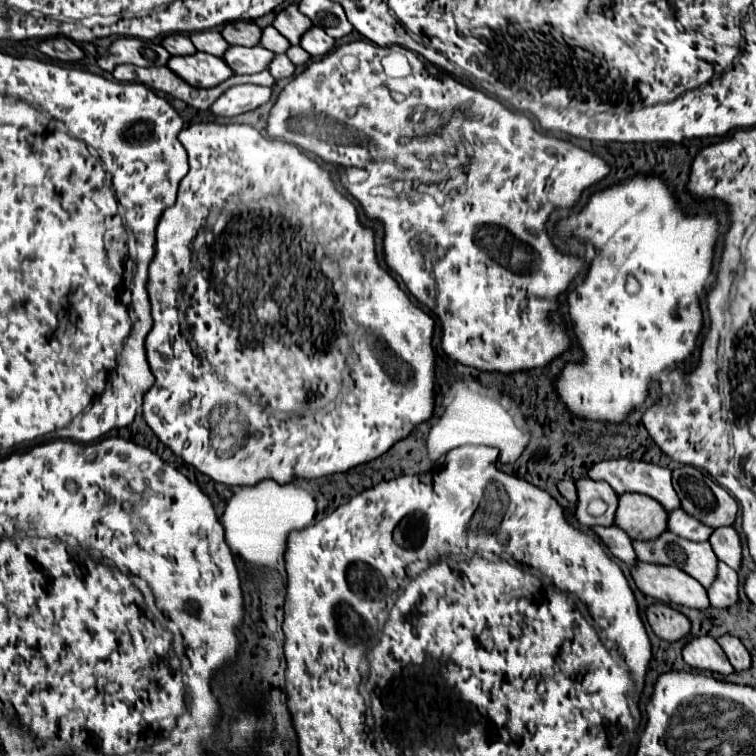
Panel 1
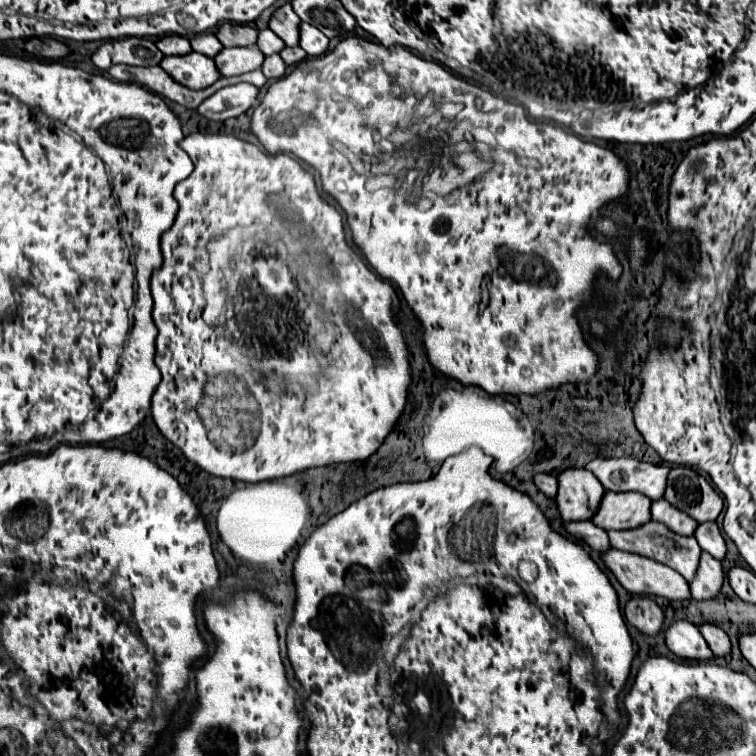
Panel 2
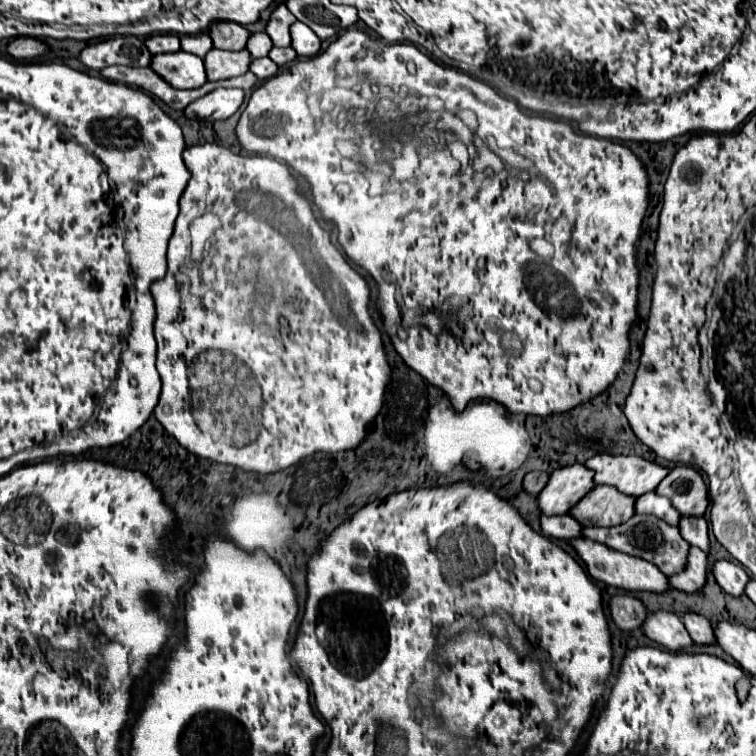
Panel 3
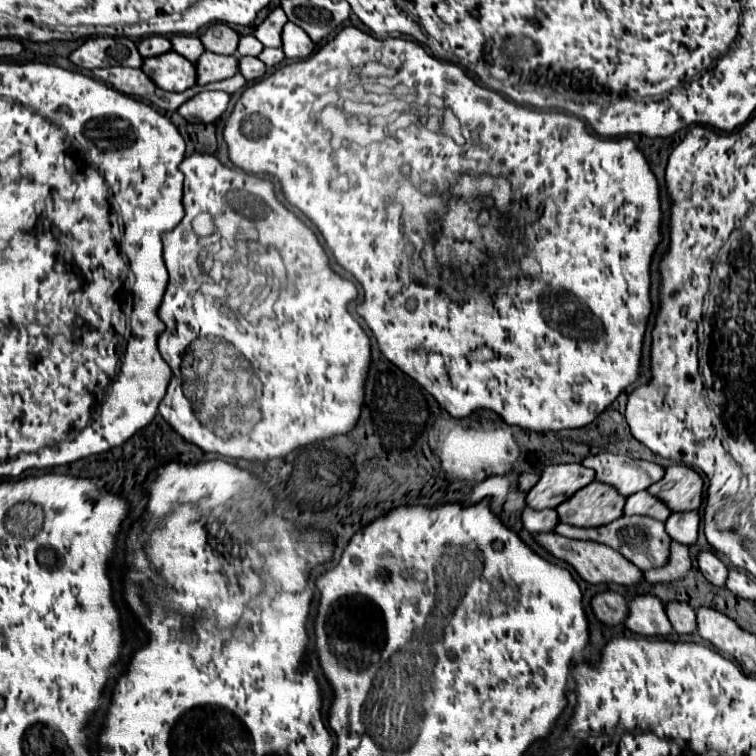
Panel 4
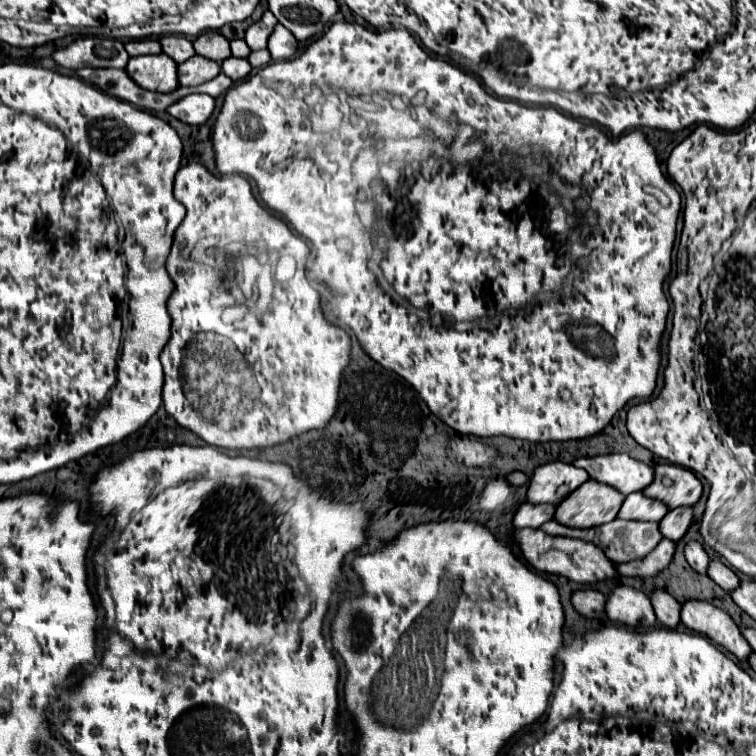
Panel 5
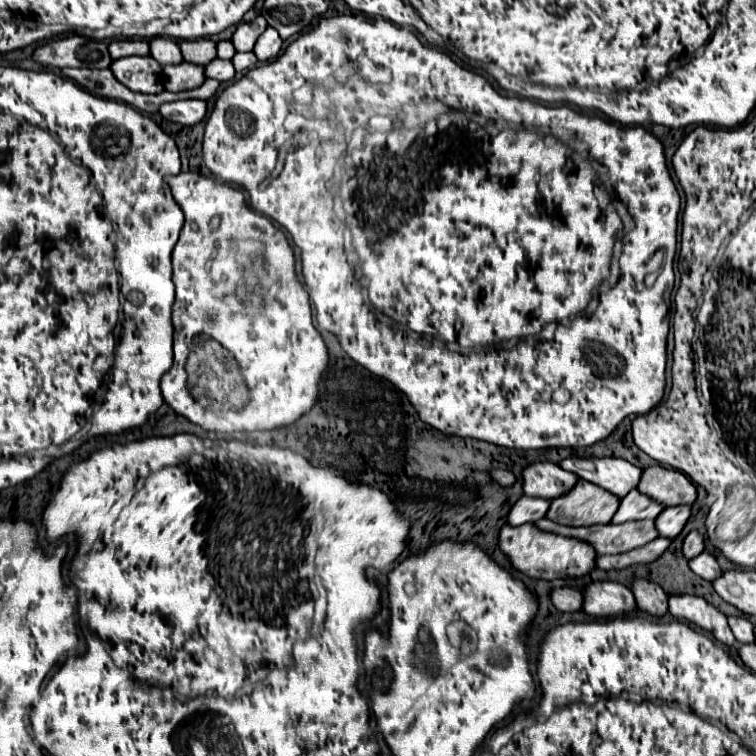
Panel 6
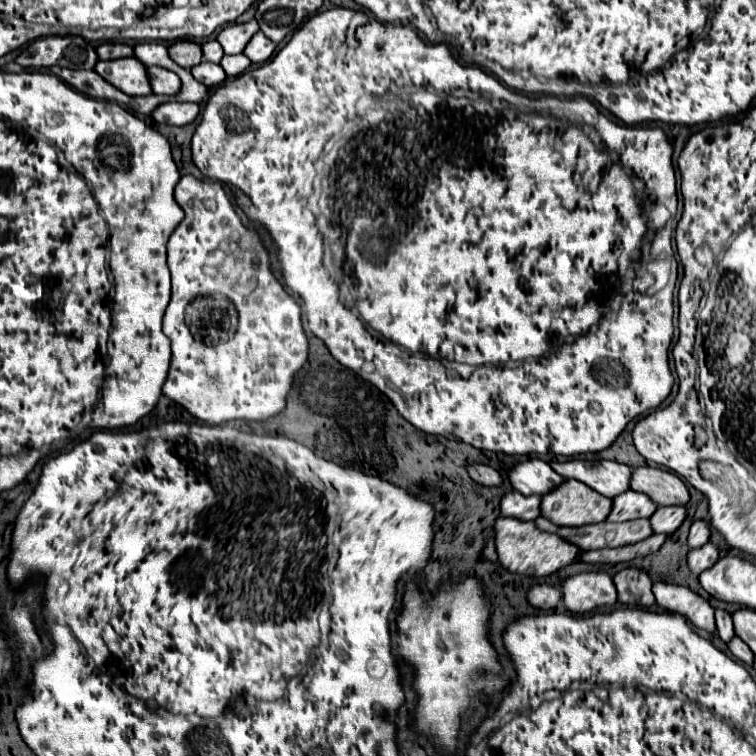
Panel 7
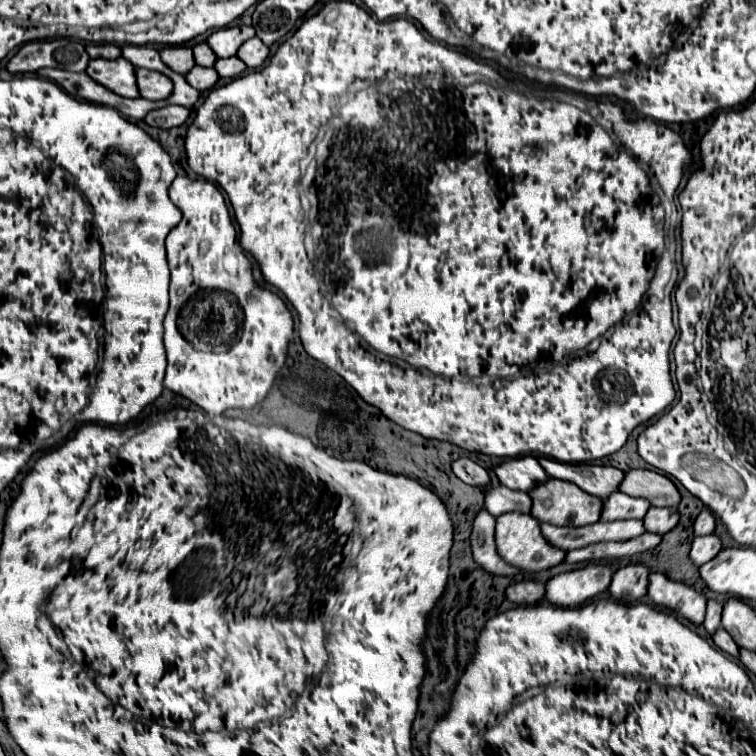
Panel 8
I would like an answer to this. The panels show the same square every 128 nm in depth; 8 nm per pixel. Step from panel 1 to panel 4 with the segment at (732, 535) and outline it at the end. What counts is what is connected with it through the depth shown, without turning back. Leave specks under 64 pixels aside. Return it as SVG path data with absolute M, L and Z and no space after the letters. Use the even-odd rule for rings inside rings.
M672 512L668 516L668 520L664 522L666 532L672 540L680 542L680 544L694 544L696 536L698 536L698 524L700 524L700 516L698 512Z

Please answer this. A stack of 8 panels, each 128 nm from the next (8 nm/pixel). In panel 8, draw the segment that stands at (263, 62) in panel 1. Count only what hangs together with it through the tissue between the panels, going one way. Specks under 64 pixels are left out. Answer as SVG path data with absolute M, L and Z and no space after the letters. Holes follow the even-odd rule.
M136 68L136 84L138 84L140 96L146 100L164 100L172 92L170 80L154 70Z

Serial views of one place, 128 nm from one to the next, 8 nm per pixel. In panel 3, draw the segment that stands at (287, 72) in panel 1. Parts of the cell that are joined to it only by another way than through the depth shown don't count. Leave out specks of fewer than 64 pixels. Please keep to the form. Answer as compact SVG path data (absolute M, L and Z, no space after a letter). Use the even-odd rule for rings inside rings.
M268 56L266 58L254 58L250 62L250 72L254 76L258 76L258 80L266 80L278 72L278 66L272 60L268 60Z

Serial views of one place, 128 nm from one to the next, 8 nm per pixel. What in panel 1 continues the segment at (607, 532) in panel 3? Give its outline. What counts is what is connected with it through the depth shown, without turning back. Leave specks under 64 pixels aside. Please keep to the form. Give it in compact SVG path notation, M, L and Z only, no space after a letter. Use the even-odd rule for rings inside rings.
M666 530L654 540L632 540L632 548L638 560L676 566L698 580L704 588L714 582L718 558L708 542L690 542Z

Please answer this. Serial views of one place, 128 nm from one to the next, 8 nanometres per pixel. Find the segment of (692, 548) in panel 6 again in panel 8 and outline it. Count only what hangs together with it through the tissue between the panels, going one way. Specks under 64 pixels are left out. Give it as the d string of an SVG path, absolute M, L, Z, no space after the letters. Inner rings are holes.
M702 510L694 522L694 534L696 536L706 536L706 534L712 534L714 532L714 526L716 526L716 520L712 516L710 510Z

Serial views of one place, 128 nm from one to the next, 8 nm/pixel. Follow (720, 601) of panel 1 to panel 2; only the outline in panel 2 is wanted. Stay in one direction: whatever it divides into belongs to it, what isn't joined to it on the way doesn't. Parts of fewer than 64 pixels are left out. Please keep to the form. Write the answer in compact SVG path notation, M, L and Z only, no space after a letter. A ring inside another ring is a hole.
M702 552L694 580L690 582L690 594L694 600L714 598L724 582L724 570L720 560L714 560L708 552Z

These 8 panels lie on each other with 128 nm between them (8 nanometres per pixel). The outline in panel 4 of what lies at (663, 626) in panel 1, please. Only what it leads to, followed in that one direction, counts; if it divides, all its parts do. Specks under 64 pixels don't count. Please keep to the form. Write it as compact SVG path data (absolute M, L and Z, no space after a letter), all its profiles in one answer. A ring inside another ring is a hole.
M600 592L590 600L590 608L594 616L602 624L622 624L626 618L626 598L616 592Z

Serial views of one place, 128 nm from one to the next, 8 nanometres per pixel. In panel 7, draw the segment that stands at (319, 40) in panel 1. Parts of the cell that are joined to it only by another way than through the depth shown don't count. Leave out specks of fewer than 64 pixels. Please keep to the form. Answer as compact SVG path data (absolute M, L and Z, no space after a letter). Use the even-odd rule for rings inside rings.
M258 32L258 34L252 36L252 40L246 44L244 54L250 58L252 64L262 64L262 62L266 62L266 60L272 56L274 48L276 48L274 42L266 40L266 36L264 36L262 32Z

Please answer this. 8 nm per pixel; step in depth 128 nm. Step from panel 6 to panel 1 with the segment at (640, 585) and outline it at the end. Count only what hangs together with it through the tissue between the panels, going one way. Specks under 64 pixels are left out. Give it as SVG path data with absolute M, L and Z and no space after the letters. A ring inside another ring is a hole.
M724 634L724 636L716 638L716 642L726 652L726 656L730 660L730 664L734 666L734 670L746 670L746 668L750 668L750 654L746 652L746 648L742 646L742 642L736 636Z

